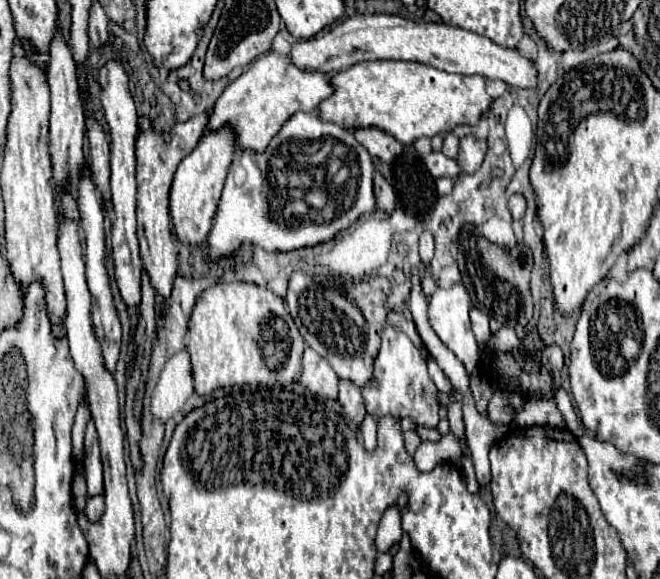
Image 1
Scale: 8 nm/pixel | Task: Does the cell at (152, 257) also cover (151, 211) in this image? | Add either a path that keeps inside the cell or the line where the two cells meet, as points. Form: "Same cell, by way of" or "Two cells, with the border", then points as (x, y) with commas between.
Same cell, by way of (153, 256), (151, 242)

